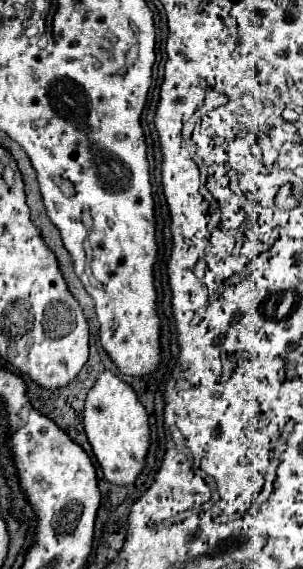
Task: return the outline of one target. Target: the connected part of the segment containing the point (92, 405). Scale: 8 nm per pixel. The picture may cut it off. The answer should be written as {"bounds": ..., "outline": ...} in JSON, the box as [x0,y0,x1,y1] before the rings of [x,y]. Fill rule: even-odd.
{"bounds":[84,371,150,485],"outline":[[[102,371],[96,385],[90,389],[84,407],[84,429],[90,439],[92,451],[104,471],[104,477],[114,485],[132,485],[146,465],[150,449],[148,413],[138,401],[128,383],[110,371]]]}

